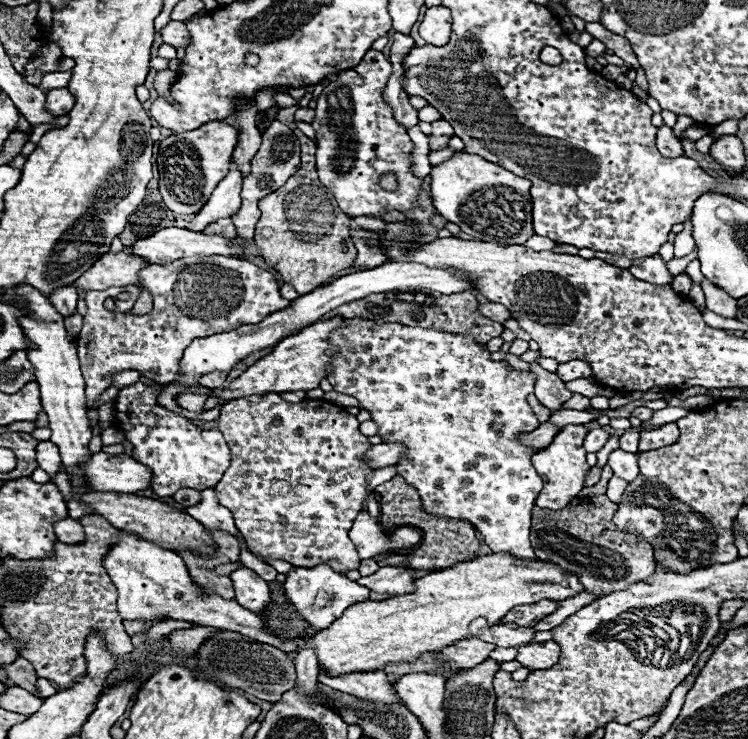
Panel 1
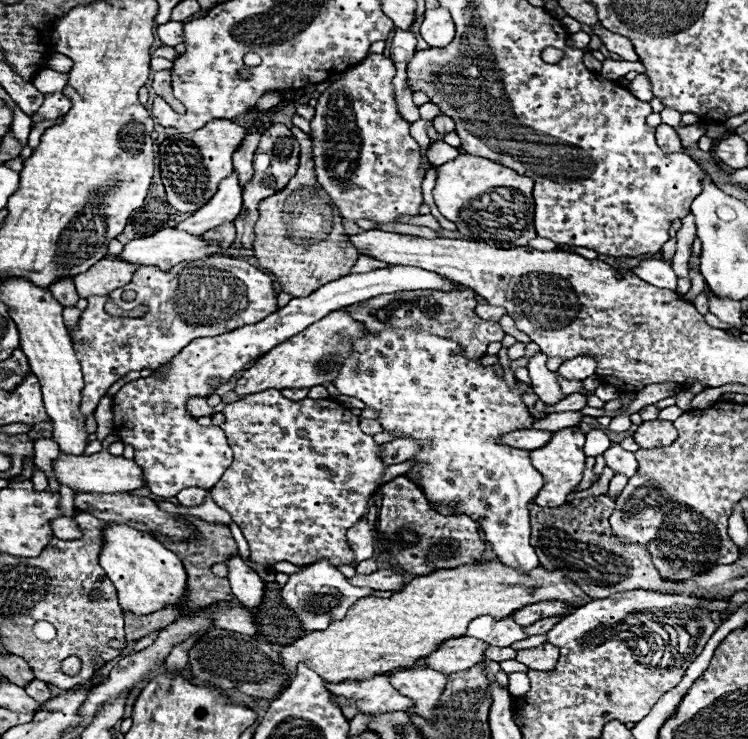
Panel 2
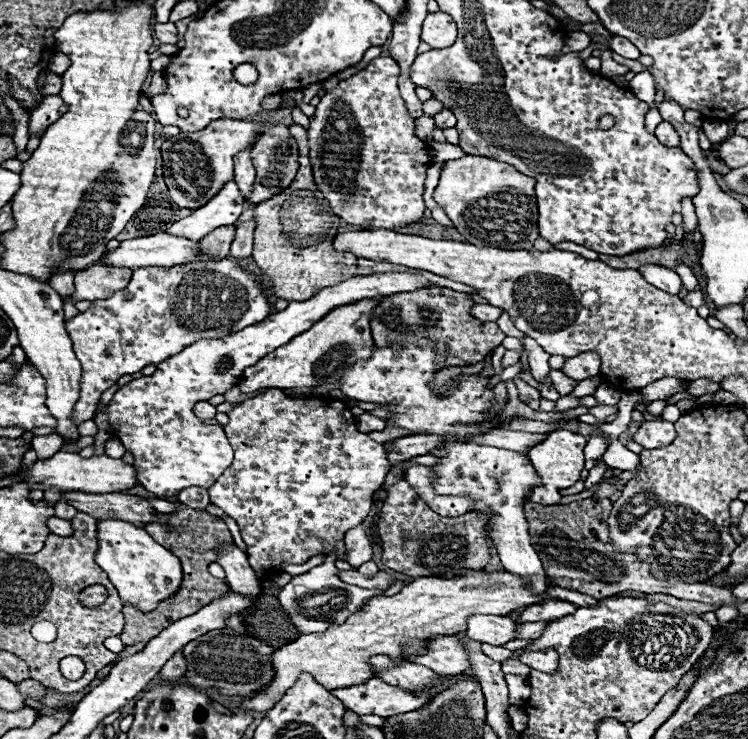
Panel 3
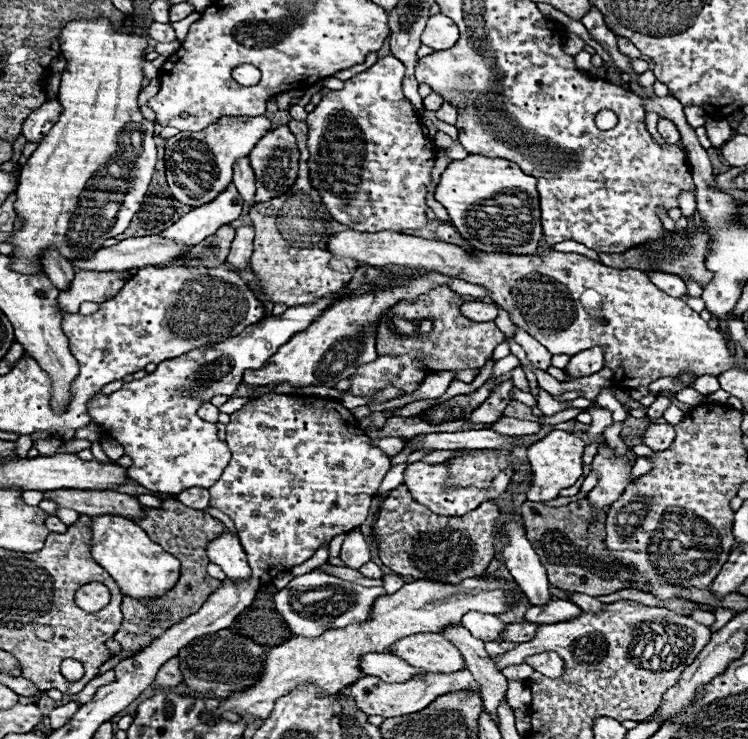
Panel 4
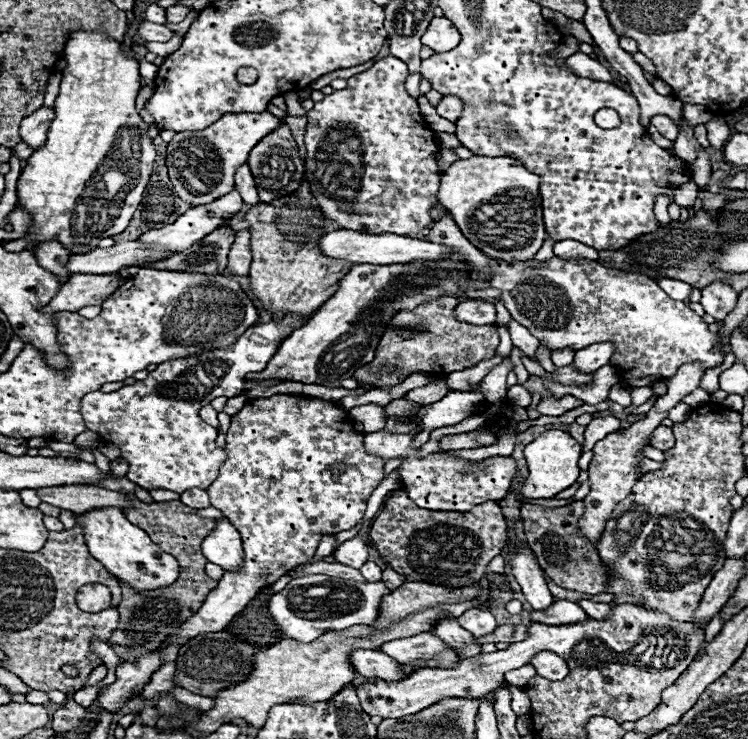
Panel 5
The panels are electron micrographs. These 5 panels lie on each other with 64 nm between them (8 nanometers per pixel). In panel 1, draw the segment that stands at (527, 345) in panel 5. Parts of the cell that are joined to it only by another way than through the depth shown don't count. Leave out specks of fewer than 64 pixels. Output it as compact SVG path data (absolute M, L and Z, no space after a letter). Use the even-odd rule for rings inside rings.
M534 360L530 364L532 374L536 376L536 388L534 394L541 404L550 408L550 410L560 410L560 406L572 396L570 390L566 390L564 382L560 382L560 378L548 370L544 370L538 360Z

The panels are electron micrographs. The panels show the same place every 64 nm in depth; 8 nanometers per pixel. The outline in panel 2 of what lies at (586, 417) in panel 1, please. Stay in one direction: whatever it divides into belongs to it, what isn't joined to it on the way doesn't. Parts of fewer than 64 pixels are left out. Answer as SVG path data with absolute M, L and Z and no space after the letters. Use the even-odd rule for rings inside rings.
M554 412L548 418L536 420L530 428L534 428L534 430L540 428L540 430L556 432L556 430L562 430L562 428L570 428L570 426L580 424L580 418L582 418L580 412Z

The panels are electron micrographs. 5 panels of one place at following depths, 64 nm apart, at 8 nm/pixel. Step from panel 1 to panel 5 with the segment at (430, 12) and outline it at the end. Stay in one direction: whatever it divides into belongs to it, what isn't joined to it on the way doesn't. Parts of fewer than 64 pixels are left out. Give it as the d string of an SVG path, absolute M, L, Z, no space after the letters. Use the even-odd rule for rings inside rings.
M434 18L426 34L422 36L422 44L432 48L434 52L448 52L456 48L458 42L460 42L460 34L448 18Z

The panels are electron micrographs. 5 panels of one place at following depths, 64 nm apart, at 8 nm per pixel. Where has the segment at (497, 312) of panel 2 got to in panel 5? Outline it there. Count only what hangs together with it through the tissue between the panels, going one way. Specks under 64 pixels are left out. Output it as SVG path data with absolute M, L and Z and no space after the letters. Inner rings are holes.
M466 300L454 308L454 314L460 322L474 326L492 326L496 324L496 308L484 300Z

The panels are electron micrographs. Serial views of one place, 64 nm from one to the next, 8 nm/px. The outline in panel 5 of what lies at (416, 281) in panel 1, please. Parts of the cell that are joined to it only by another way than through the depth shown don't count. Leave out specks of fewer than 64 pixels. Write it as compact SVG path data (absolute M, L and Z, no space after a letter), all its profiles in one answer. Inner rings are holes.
M286 316L280 322L268 322L260 326L248 328L236 344L226 346L222 350L204 352L190 358L180 360L168 360L158 364L154 372L148 374L146 380L138 380L132 386L124 386L116 392L90 392L80 400L80 414L86 422L86 428L96 432L104 442L110 442L120 448L120 458L128 462L128 474L126 478L136 482L138 486L152 490L172 490L182 494L190 488L202 488L206 490L222 466L226 454L222 448L216 446L218 430L212 426L206 426L206 422L200 418L198 410L206 404L210 404L218 396L238 396L244 390L244 378L248 372L262 372L268 364L268 360L276 354L278 344L292 332L296 326L304 324L298 316Z

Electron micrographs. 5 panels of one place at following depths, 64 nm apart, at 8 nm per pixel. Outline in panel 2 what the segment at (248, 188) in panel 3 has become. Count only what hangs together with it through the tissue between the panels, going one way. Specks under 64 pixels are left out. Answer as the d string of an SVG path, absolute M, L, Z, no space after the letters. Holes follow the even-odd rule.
M250 128L250 132L246 134L240 150L236 150L236 154L234 154L234 172L238 174L238 182L240 182L242 188L252 180L252 174L254 174L252 156L256 152L258 142L260 142L260 134L254 128Z

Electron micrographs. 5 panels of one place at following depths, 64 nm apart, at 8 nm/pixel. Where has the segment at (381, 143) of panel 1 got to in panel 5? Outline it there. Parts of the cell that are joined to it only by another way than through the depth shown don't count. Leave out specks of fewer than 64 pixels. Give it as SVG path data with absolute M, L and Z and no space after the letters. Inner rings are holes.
M386 56L366 72L352 76L344 90L334 90L330 96L316 102L306 114L306 182L318 200L322 214L346 230L360 230L368 234L416 234L434 222L430 210L438 202L438 164L420 162L438 154L438 142L436 132L430 130L428 122L420 114L418 102L406 92L406 78L408 66L394 56Z

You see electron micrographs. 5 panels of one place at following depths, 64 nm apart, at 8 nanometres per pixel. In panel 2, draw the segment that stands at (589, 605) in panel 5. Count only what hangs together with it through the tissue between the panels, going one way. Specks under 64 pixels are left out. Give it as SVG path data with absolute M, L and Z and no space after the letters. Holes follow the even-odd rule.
M494 560L494 562L482 562L480 566L460 566L456 570L438 570L436 574L414 578L390 598L368 596L356 602L356 606L352 608L352 612L346 614L344 620L332 622L326 630L306 634L298 638L294 644L284 646L280 652L284 678L292 680L296 676L296 666L300 662L306 662L306 666L312 668L324 682L336 682L336 684L348 682L348 680L372 678L376 674L386 674L394 668L406 668L406 666L412 666L416 660L428 656L440 642L444 642L444 638L464 636L468 622L472 618L478 618L480 614L488 614L492 618L504 618L520 610L520 606L542 602L544 598L558 598L560 602L568 602L568 604L592 602L590 596L586 596L578 586L572 586L572 582L568 582L568 578L564 578L558 570L548 572L542 566L524 574L520 570L512 570L502 562Z

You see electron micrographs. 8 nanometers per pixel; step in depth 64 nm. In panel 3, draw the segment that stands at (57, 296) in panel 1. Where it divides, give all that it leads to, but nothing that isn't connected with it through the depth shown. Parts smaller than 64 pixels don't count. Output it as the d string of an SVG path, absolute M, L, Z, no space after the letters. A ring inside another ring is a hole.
M54 270L52 276L50 276L50 284L54 286L54 290L58 294L62 294L62 298L70 296L72 294L72 278L74 278L74 272L64 272L64 270Z

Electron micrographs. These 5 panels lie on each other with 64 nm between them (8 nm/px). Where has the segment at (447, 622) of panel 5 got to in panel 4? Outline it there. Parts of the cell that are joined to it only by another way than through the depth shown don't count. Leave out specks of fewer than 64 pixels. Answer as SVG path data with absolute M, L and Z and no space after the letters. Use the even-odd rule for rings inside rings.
M446 626L442 630L442 634L444 634L446 640L450 640L460 650L468 670L472 670L474 678L482 686L480 696L484 700L484 708L498 722L496 708L498 708L498 704L502 702L502 698L508 690L508 680L502 676L502 672L496 670L494 662L490 660L490 656L484 650L484 642L474 638L464 626Z

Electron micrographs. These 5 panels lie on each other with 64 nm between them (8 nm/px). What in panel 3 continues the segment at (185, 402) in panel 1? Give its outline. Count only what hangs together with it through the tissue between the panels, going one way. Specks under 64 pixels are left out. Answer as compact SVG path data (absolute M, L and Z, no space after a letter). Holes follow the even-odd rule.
M198 402L194 406L194 412L202 420L214 420L216 418L216 406L212 406L210 402Z

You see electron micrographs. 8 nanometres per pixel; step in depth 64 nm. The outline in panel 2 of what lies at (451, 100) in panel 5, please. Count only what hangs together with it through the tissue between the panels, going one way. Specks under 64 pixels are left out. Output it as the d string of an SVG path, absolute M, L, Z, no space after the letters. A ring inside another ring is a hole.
M440 114L440 116L436 116L434 118L434 128L444 136L446 132L452 132L454 130L454 120L450 118L450 116L444 116L444 114Z

